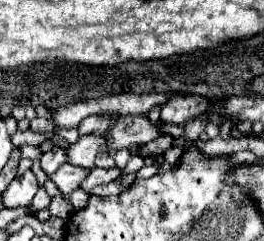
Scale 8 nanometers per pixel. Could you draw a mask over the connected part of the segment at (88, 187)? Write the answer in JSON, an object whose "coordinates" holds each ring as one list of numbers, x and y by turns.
{"coordinates":[[116,167,116,169,92,169,92,173,90,173,90,177,86,177,86,181,84,181,84,191,92,191,94,187,98,187,98,185,102,185,102,183,108,183,108,181,114,181,114,179,118,179,118,175,120,175,120,169]]}

